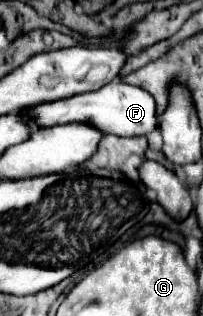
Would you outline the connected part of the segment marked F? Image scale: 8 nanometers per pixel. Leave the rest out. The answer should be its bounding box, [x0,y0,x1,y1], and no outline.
[26,82,160,138]

